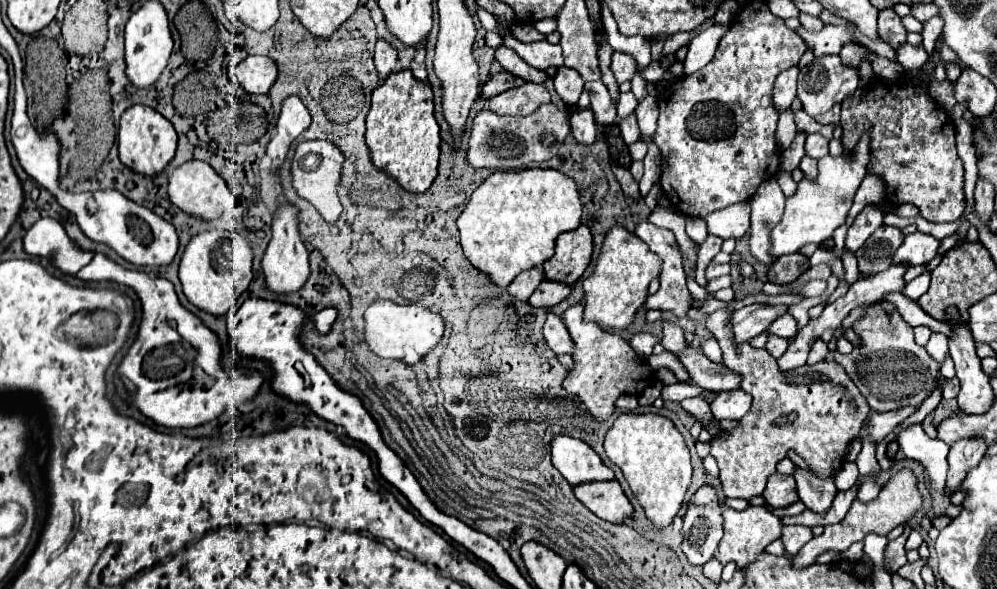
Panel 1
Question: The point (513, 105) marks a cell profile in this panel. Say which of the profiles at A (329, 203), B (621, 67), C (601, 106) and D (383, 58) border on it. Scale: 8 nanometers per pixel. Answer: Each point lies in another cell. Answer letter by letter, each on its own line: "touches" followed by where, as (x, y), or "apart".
A: apart
B: apart
C: apart
D: apart

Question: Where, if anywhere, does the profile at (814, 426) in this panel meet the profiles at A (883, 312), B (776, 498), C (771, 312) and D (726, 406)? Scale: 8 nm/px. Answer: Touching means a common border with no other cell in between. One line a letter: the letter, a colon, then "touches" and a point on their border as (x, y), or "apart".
A: touches (851, 380)
B: touches (766, 481)
C: touches (732, 332)
D: touches (750, 404)

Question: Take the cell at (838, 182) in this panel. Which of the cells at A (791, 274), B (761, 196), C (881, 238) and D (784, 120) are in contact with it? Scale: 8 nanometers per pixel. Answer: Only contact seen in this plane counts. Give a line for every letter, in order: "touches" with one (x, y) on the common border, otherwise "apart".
A: touches (786, 254)
B: touches (772, 229)
C: apart
D: apart

